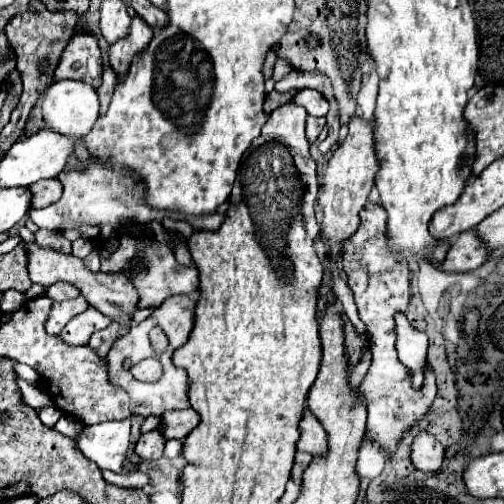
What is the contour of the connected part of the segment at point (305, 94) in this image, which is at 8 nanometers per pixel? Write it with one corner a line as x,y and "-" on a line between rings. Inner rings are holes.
302,89
296,93
296,97
292,101
296,105
302,105
306,109
306,113
312,117
326,117
326,113
328,113
328,101
316,89

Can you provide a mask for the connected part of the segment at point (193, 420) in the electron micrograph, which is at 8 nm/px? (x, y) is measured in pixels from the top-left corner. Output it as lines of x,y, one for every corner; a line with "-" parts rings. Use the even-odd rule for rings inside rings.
182,409
182,411
166,411
160,417
158,431
166,439
184,439
190,429
198,425
198,413
194,409

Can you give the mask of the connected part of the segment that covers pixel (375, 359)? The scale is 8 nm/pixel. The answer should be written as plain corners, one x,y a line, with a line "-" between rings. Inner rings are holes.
368,203
366,207
364,207
364,211
360,213
360,227
358,227
358,231
354,233
354,237
350,237
350,243
346,243
346,251
344,251
344,255
342,255
342,269
344,269
344,273
346,273
346,281
348,281
348,287
352,289
352,293
354,293
354,301
356,301
356,307
358,307
358,315
360,315
360,319
366,323
366,327
368,327
368,339
370,339
370,347
372,347
372,365
370,365
370,369
368,369
368,373
366,373
366,377
364,377
364,381
362,381
362,385
360,385
360,391
362,391
362,395
366,397
366,403
368,403
368,433
366,433
366,437
370,437
370,439
374,439
374,441
378,441
380,443
380,447
384,449
384,451
388,451
388,453
392,453
394,449
396,449
396,445
398,445
398,441
400,441
400,437
418,421
418,419
422,419
424,417
424,413
428,411
428,407
432,405
432,401
434,401
434,397
436,397
436,383
434,383
434,373
432,373
432,367
428,365
428,361
426,361
426,365
424,365
424,383
422,383
422,387
420,389
414,389
412,387
412,381
410,381
410,371
408,371
408,367
406,365
402,365
400,363
400,359
398,359
398,353
396,353
396,321
394,321
394,315
396,313
404,313
406,311
406,307
408,307
408,299
410,299
410,269
408,269
408,263
406,263
406,259
396,259
394,255
392,255
392,251
390,251
390,245
388,245
388,235
386,235
386,211
380,207
380,205
372,205
372,203

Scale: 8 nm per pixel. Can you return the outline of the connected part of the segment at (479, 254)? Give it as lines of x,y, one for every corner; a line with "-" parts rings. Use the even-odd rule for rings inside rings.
464,231
462,235
458,235
450,241
448,253
446,253
444,261
438,265
438,269
446,271
446,273
474,271
488,259
488,255
490,255
490,251
486,251
486,247
482,247
482,243
478,243
478,239
474,239
474,231

